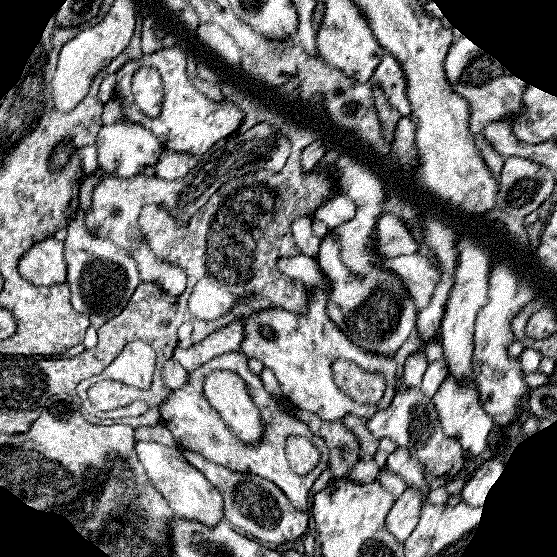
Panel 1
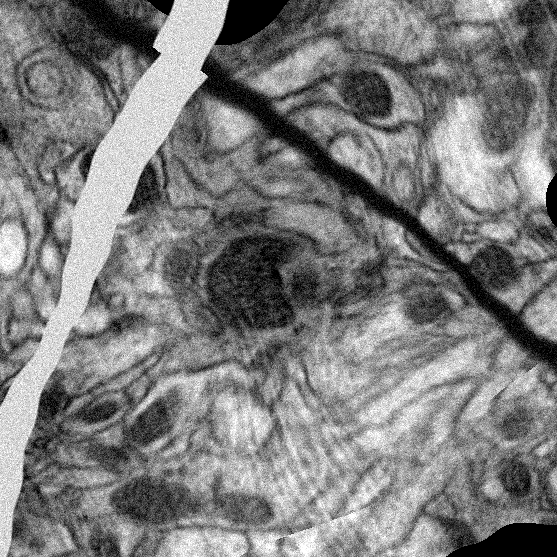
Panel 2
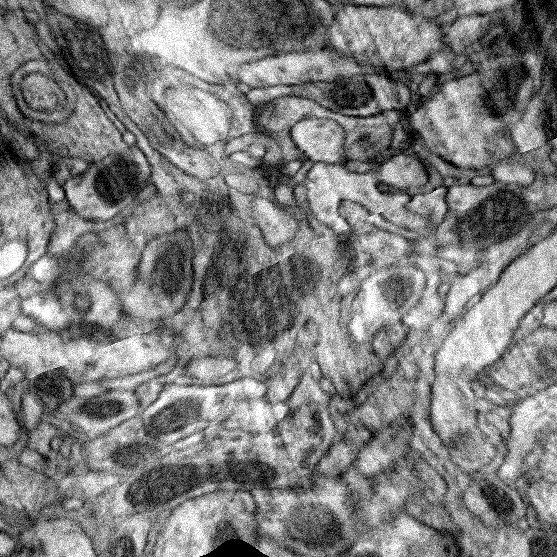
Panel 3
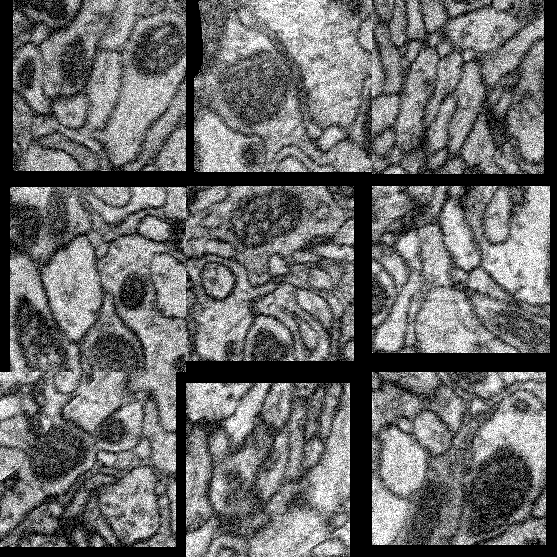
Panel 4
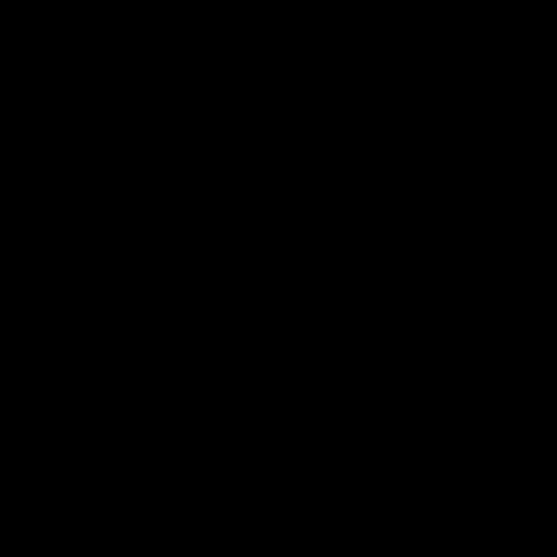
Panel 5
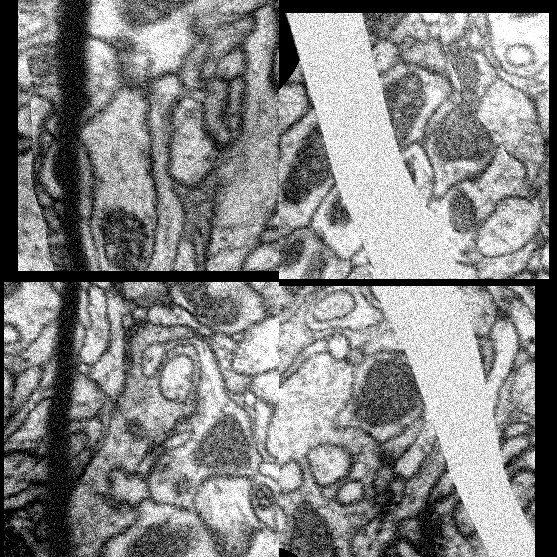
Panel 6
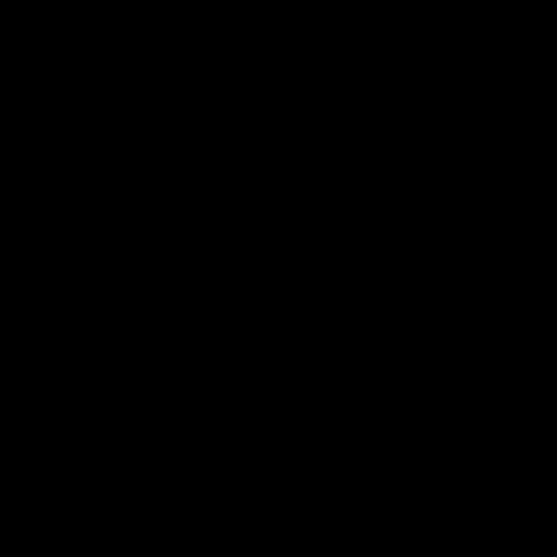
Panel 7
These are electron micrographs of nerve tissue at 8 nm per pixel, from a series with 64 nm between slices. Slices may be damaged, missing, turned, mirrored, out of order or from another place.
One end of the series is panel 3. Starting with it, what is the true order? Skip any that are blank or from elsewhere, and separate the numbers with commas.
3, 2, 1, 4, 6

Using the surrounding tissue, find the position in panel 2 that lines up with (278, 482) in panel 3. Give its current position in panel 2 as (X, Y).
(272, 523)

